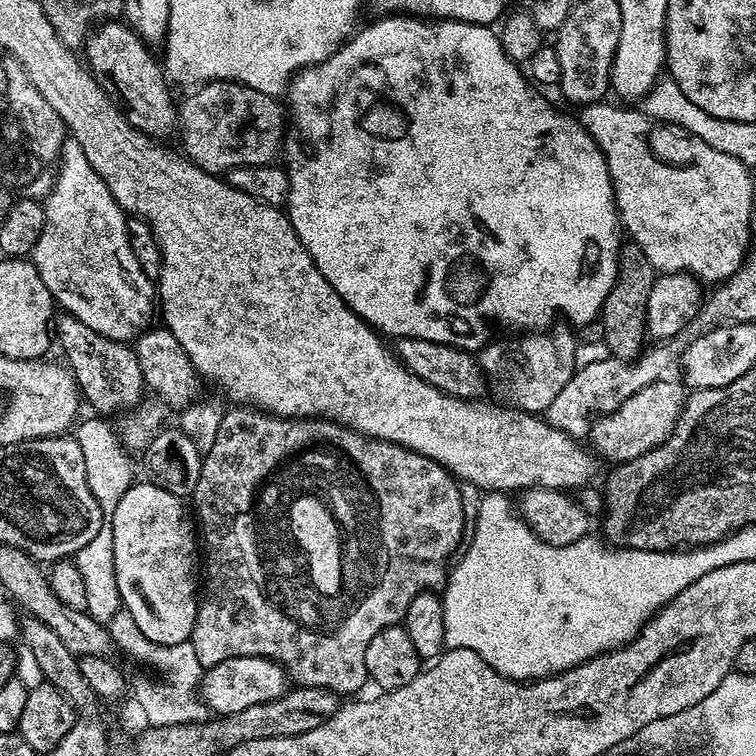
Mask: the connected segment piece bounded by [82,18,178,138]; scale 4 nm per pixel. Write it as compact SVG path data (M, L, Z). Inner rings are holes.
M116 18L97 23L89 31L82 52L92 75L116 101L117 108L124 113L130 126L153 138L165 138L177 131L178 108L174 100L172 104L172 92L168 89L165 69L159 59L155 60L148 53L151 52L149 45L127 23Z

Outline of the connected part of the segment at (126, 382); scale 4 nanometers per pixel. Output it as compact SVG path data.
M67 314L61 315L61 320L57 319L54 324L54 332L60 335L60 344L64 347L63 359L66 361L67 367L76 378L77 385L82 393L83 399L88 400L97 408L99 415L104 418L111 417L111 412L115 414L123 414L136 407L146 396L146 385L142 378L142 366L138 366L138 358L135 351L125 341L111 340L102 334L98 334L98 330L90 330L90 326L86 326L86 322L82 322L77 316Z

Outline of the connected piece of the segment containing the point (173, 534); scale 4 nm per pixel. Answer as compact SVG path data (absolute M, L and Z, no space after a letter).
M133 486L126 490L122 502L118 502L114 517L116 533L116 581L122 601L122 608L134 616L142 632L160 644L178 643L189 639L196 621L198 607L198 580L188 576L198 568L198 536L188 529L190 516L184 513L185 501L172 496L166 490L155 486L139 488Z

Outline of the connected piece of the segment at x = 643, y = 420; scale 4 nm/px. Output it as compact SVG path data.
M679 379L655 380L650 386L642 386L638 394L630 394L622 406L612 412L597 415L592 422L590 431L590 448L597 457L606 456L611 462L633 460L646 454L651 448L657 448L674 430L684 409L686 388Z

